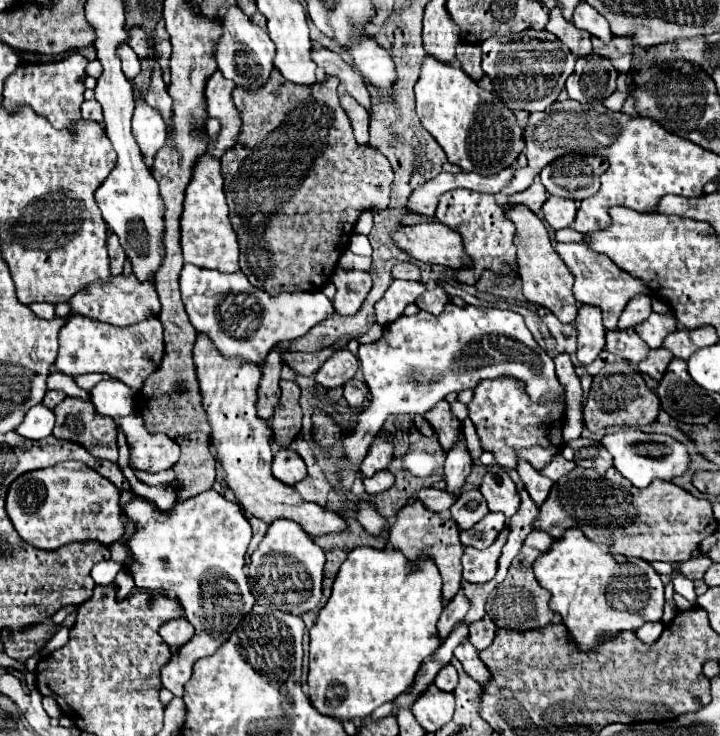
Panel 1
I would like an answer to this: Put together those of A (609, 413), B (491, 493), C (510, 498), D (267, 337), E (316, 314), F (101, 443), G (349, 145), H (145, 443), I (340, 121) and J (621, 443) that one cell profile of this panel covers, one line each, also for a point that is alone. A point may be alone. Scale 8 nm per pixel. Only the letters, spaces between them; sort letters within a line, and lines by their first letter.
A
B C
D E
F
G I
H
J

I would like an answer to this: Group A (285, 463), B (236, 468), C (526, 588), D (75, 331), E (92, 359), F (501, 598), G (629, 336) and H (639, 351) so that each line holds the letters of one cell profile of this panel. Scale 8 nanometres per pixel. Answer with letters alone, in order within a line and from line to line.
A
B
C F
D E
G H

